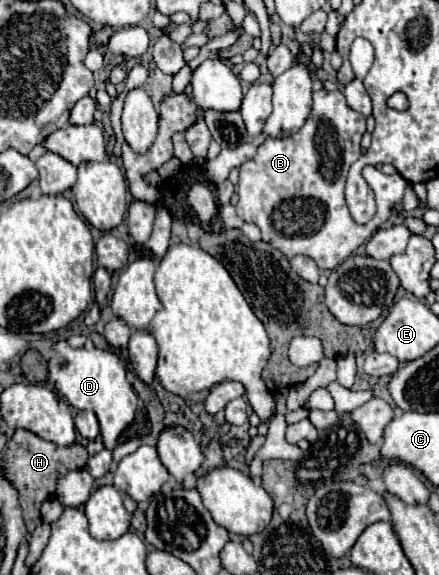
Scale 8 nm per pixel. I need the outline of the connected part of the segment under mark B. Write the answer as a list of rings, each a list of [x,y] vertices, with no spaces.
[[[316,91],[312,113],[298,133],[264,139],[256,155],[240,165],[238,217],[258,225],[262,241],[280,249],[288,259],[306,255],[312,257],[320,269],[332,271],[392,215],[408,185],[400,173],[386,175],[378,167],[365,167],[363,177],[374,191],[378,211],[366,225],[352,221],[344,197],[344,181],[350,165],[362,155],[360,139],[364,133],[366,117],[348,107],[342,91]]]

